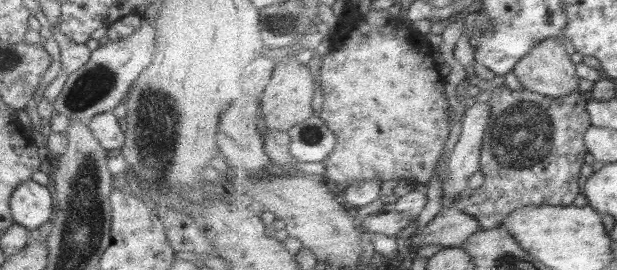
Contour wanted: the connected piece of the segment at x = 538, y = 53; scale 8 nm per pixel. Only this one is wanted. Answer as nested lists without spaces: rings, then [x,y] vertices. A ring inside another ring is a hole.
[[[557,38],[541,40],[531,52],[517,62],[512,72],[524,88],[549,97],[559,99],[559,97],[565,97],[569,93],[578,91],[579,74],[576,64],[571,61],[569,53],[565,51],[562,42]]]

